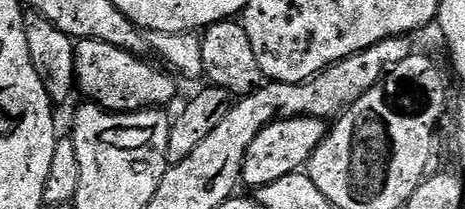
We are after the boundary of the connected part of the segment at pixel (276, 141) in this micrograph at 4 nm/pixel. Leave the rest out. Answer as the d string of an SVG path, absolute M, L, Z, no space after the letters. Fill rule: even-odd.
M320 117L279 118L257 133L254 141L246 149L244 163L241 166L240 179L243 186L259 189L278 181L278 177L295 175L307 164L318 149L326 134L325 120Z

